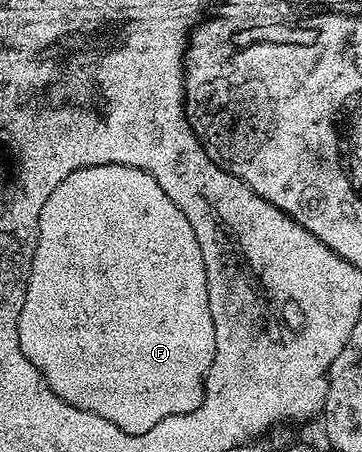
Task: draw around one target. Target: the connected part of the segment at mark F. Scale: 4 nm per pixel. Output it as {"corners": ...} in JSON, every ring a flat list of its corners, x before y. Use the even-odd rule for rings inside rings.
{"corners":[[101,164,69,172,69,176,49,192,49,200,45,200,45,208,41,208,37,252,30,255,30,259,31,274,19,317,21,352,25,352,29,364,41,372,58,398,65,400,65,404,73,404,73,408,93,412,93,416,101,416,101,420,109,420,109,424,117,424,119,430,130,434,144,434,169,416,181,416,201,408,203,387,217,352,215,325,209,312,205,256,201,256,201,244,197,244,193,224,189,224,185,212,165,196,165,188,161,188,149,172,125,164]]}

